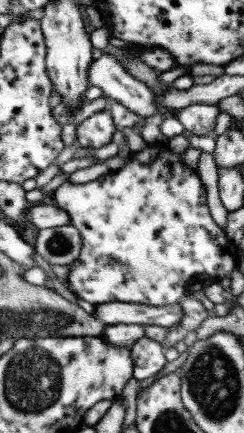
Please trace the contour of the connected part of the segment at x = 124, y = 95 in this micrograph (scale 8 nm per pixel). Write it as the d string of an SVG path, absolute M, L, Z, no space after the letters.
M104 53L93 62L89 72L89 83L100 87L111 99L119 101L141 117L165 114L166 118L177 118L177 109L168 109L156 101L157 92L135 76L113 55Z

